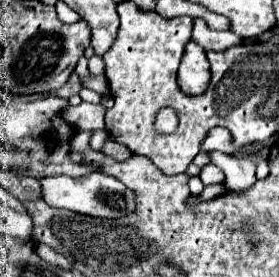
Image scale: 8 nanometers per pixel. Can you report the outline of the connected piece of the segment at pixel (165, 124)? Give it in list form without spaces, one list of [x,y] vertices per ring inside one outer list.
[[[162,107],[156,113],[156,131],[160,133],[174,133],[178,127],[178,117],[174,107]]]

